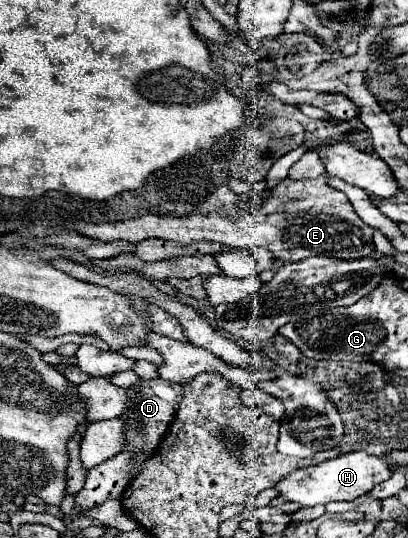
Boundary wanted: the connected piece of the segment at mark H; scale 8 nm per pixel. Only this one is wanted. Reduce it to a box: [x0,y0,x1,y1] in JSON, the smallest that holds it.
[275,452,391,506]

